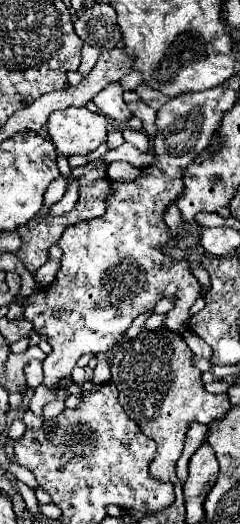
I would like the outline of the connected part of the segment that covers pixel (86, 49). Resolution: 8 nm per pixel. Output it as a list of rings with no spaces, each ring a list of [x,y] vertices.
[[[84,41],[78,71],[85,77],[86,70],[91,70],[94,67],[96,61],[98,61],[98,57],[100,57],[100,49],[96,49],[96,47],[92,47],[92,45],[88,45],[88,43]]]

